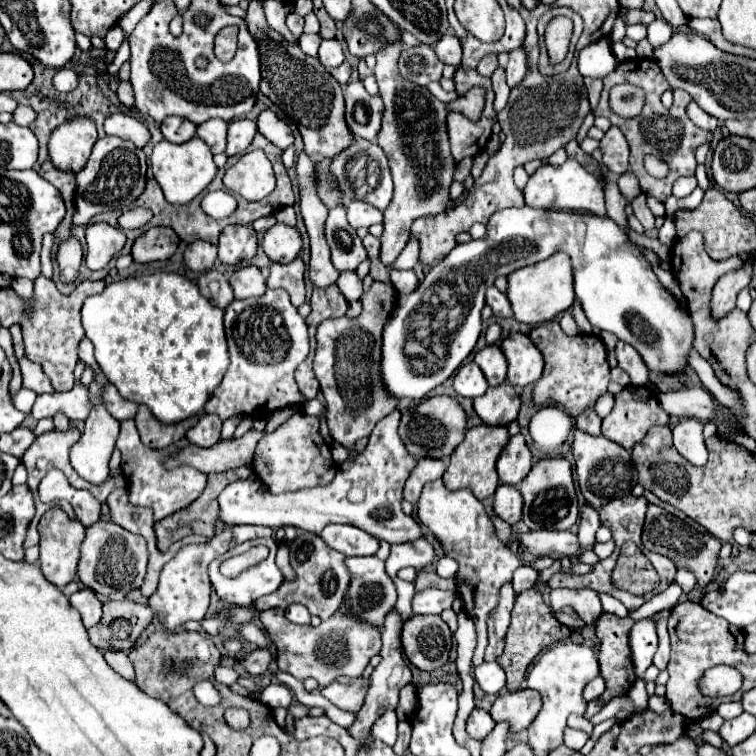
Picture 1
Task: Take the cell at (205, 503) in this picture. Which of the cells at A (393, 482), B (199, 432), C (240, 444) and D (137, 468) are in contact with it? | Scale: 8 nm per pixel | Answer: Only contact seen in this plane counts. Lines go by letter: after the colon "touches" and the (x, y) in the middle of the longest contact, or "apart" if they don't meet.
A: touches (224, 488)
B: apart
C: touches (229, 469)
D: touches (187, 505)

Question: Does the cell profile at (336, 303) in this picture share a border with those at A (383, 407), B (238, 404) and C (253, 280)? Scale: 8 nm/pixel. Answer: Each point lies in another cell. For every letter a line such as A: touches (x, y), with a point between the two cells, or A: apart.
A: touches (328, 318)
B: touches (307, 326)
C: apart

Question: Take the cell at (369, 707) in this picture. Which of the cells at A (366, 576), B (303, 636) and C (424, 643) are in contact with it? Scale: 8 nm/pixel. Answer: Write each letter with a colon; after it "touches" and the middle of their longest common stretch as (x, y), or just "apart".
A: touches (386, 615)
B: touches (381, 641)
C: touches (400, 639)

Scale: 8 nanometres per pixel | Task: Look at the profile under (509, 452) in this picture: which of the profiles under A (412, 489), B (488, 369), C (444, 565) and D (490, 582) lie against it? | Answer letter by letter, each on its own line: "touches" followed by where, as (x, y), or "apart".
A: apart
B: apart
C: apart
D: apart

